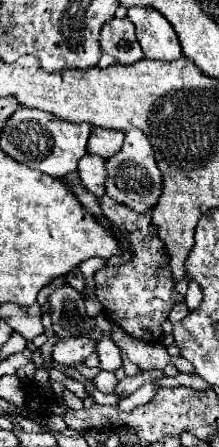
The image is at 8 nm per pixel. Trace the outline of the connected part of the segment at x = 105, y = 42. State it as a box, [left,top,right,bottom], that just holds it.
[101,18,143,64]

